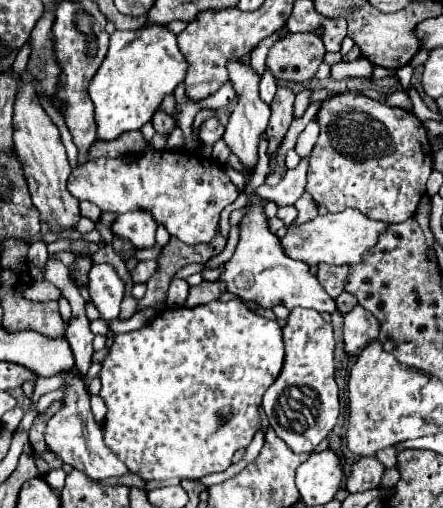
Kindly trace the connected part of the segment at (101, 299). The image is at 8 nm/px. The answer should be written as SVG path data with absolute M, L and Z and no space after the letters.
M111 263L93 265L89 273L89 293L91 293L91 301L101 313L101 319L91 321L91 331L95 335L97 333L105 335L109 331L107 323L119 317L119 305L125 295L125 285Z

